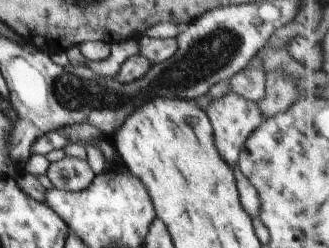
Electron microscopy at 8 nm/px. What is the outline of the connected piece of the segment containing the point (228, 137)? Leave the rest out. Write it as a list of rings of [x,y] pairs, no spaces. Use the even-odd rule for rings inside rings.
[[[231,91],[225,94],[225,96],[217,98],[217,100],[211,100],[204,111],[211,125],[213,146],[215,146],[219,158],[229,166],[229,170],[233,170],[233,168],[236,167],[241,146],[243,146],[245,140],[263,124],[263,116],[261,116],[261,112],[257,110],[254,101],[245,100],[245,98],[233,94]]]

